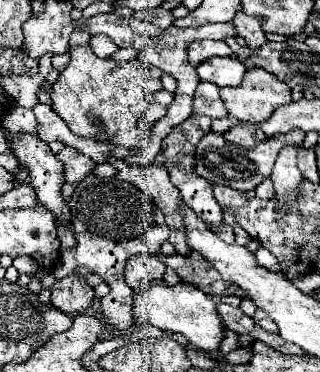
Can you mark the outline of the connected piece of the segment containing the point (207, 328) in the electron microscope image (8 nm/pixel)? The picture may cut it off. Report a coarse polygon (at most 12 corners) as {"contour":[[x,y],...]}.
{"contour":[[194,284],[134,292],[134,320],[218,350],[224,324]]}

